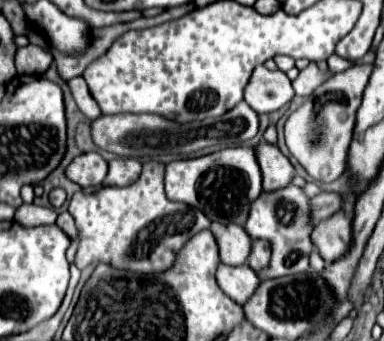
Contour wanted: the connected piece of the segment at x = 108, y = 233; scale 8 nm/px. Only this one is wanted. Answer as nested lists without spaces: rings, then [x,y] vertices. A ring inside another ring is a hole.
[[[144,162],[138,182],[126,188],[106,186],[94,194],[76,192],[68,212],[76,220],[80,246],[74,256],[78,268],[92,262],[110,262],[114,268],[138,274],[164,272],[174,264],[176,252],[200,230],[210,228],[210,220],[184,202],[172,202],[164,194],[164,164]]]

